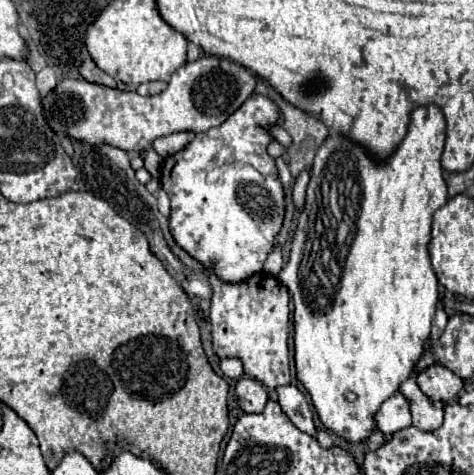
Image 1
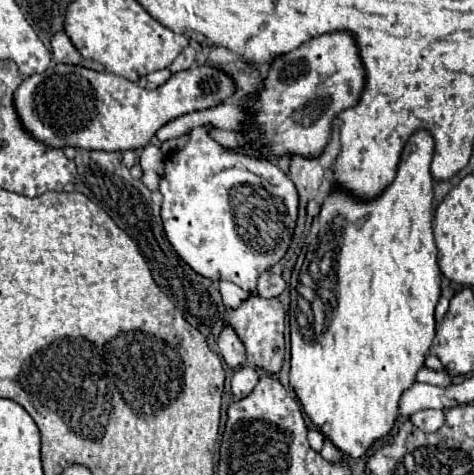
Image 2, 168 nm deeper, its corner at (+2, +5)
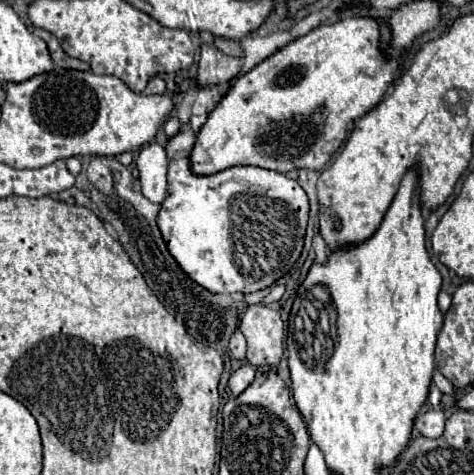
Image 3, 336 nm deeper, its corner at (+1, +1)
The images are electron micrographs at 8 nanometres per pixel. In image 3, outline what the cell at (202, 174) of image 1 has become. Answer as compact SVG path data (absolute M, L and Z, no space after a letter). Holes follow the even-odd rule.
M179 157L175 161L169 163L169 175L167 175L167 199L161 203L161 211L157 215L157 227L163 235L163 241L169 249L169 253L173 255L173 259L179 263L179 267L195 281L199 283L203 289L211 291L211 293L255 293L261 289L267 289L269 285L273 285L277 279L281 279L299 259L301 251L303 251L303 237L305 237L305 227L307 227L307 217L309 217L309 201L307 201L307 193L303 191L303 187L295 181L289 179L283 173L277 171L269 171L269 169L261 169L261 167L231 167L225 169L221 173L215 175L207 175L207 177L197 177L191 173L189 167L189 157Z

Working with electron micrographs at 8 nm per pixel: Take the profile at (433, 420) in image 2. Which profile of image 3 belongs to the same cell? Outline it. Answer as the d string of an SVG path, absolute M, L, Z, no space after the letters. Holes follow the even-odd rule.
M429 409L425 413L421 413L415 421L415 429L429 439L441 437L445 431L445 415L441 409Z

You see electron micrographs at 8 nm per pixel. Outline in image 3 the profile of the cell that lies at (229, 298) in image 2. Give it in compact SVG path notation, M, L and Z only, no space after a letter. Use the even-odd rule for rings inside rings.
M235 331L231 335L231 353L235 359L243 361L245 359L245 351L247 351L247 343L245 343L245 337L241 331Z

